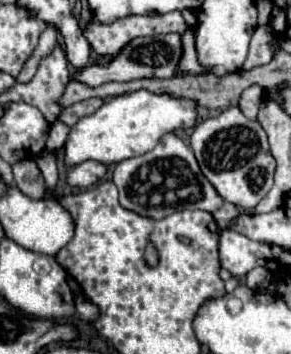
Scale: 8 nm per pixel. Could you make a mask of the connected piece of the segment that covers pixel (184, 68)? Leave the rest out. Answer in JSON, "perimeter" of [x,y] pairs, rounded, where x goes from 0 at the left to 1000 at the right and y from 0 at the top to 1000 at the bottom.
{"perimeter":[[[646,76],[625,93],[625,161],[619,161],[605,212],[674,212],[687,201],[694,201],[694,189],[680,184],[674,144],[667,144],[667,82]]]}

